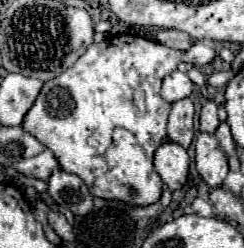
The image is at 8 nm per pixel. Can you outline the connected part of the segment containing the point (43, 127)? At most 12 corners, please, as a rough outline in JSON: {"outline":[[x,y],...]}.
{"outline":[[137,35],[93,43],[23,127],[91,195],[151,205],[181,61]]}

